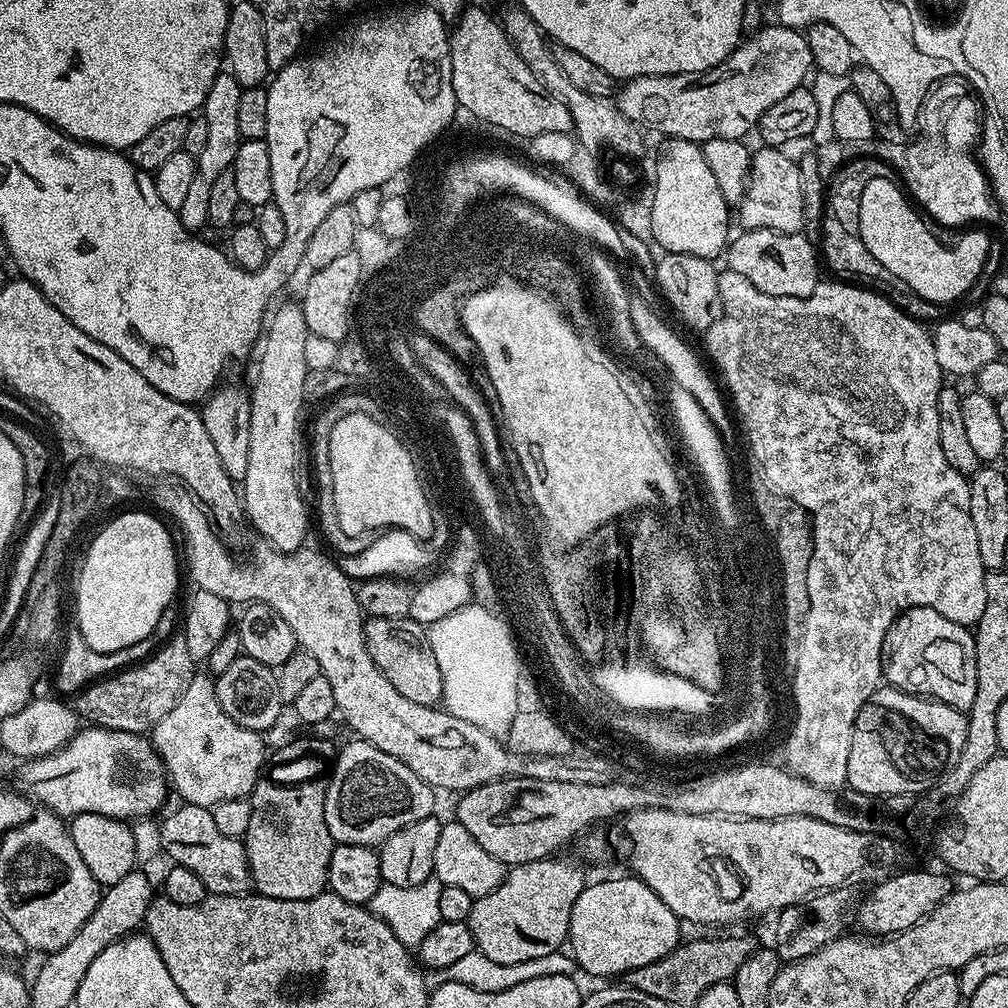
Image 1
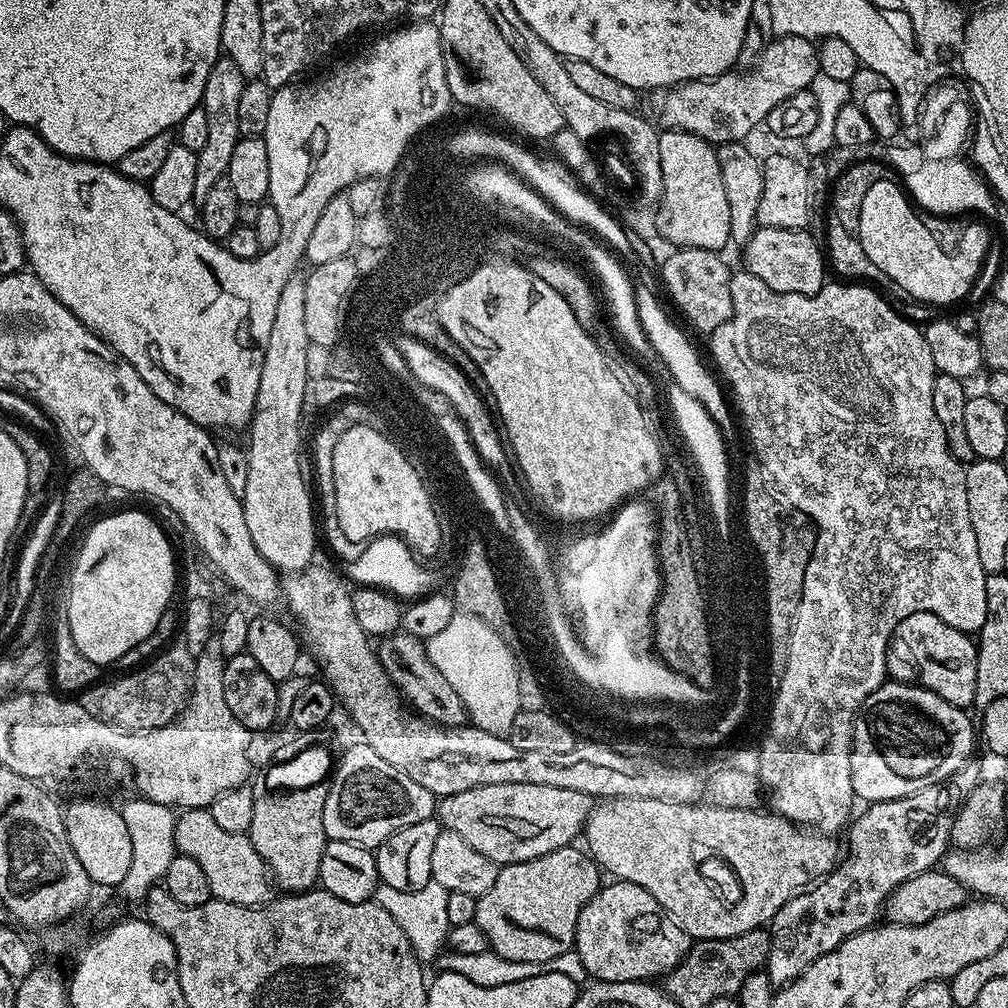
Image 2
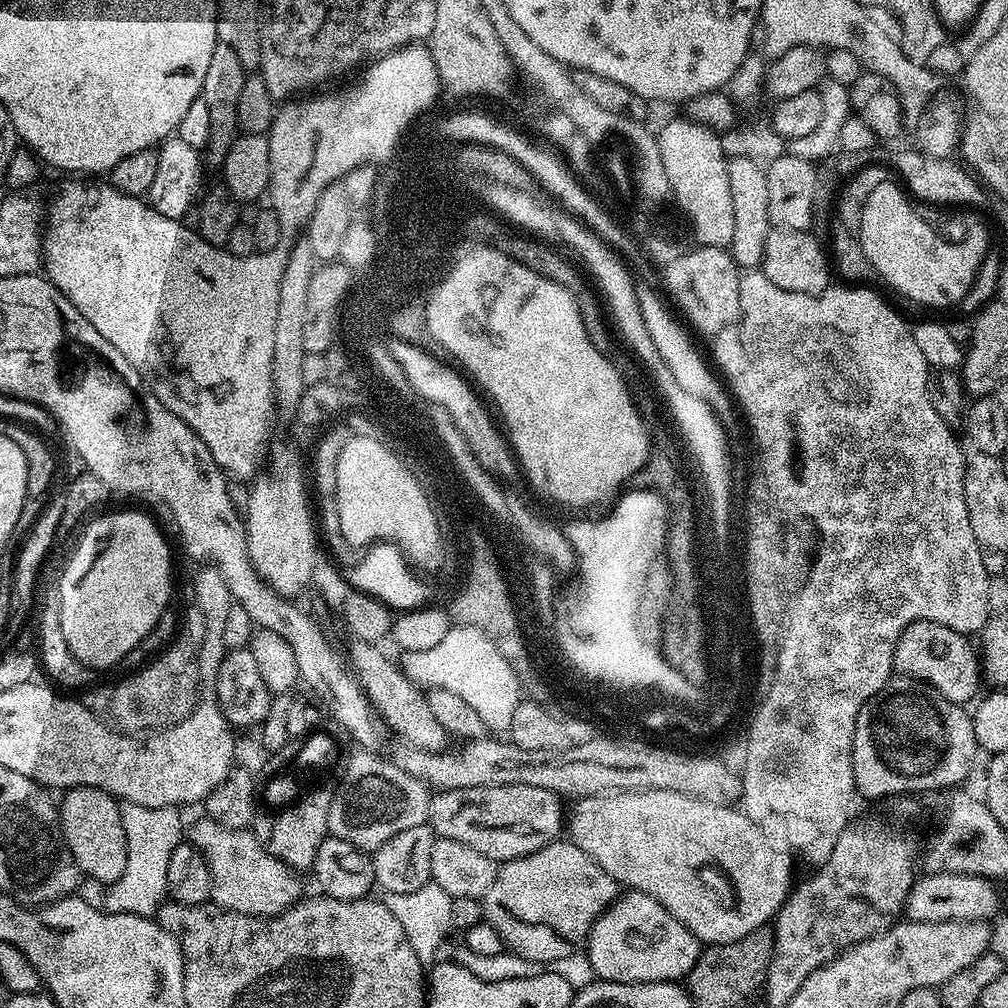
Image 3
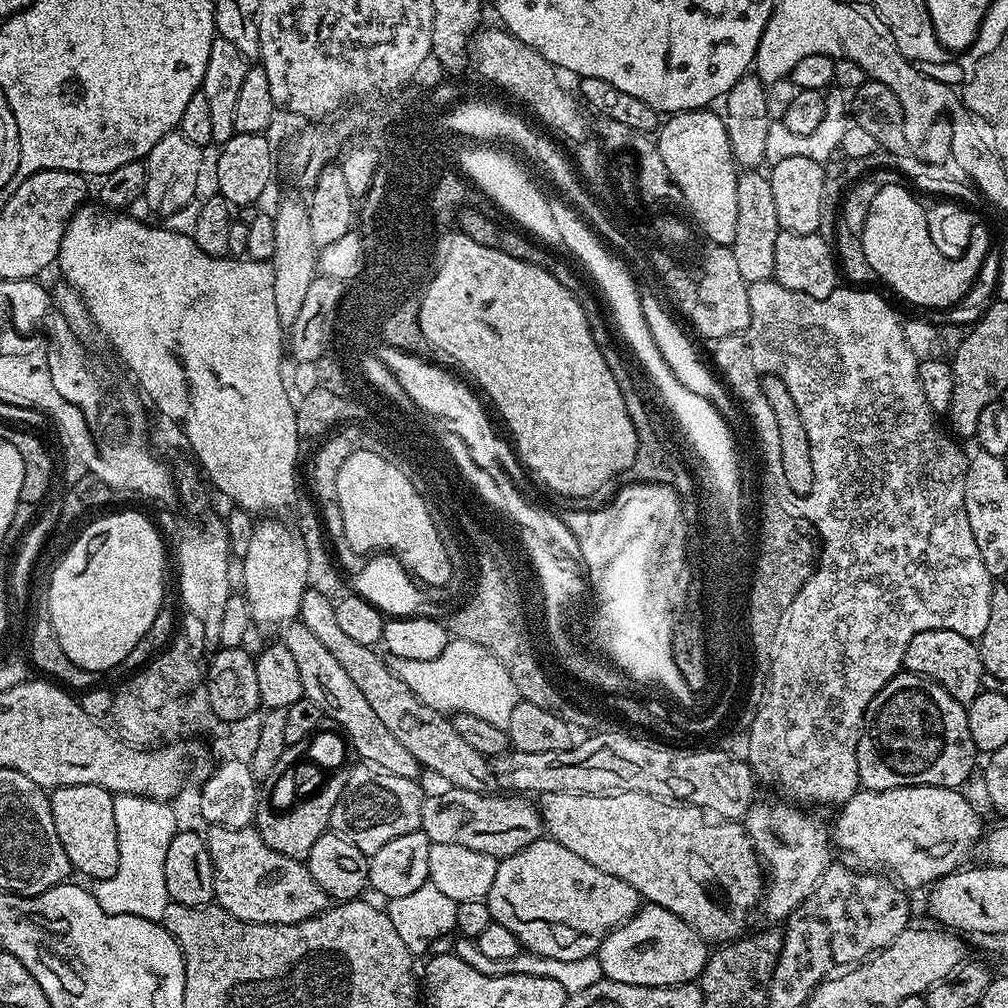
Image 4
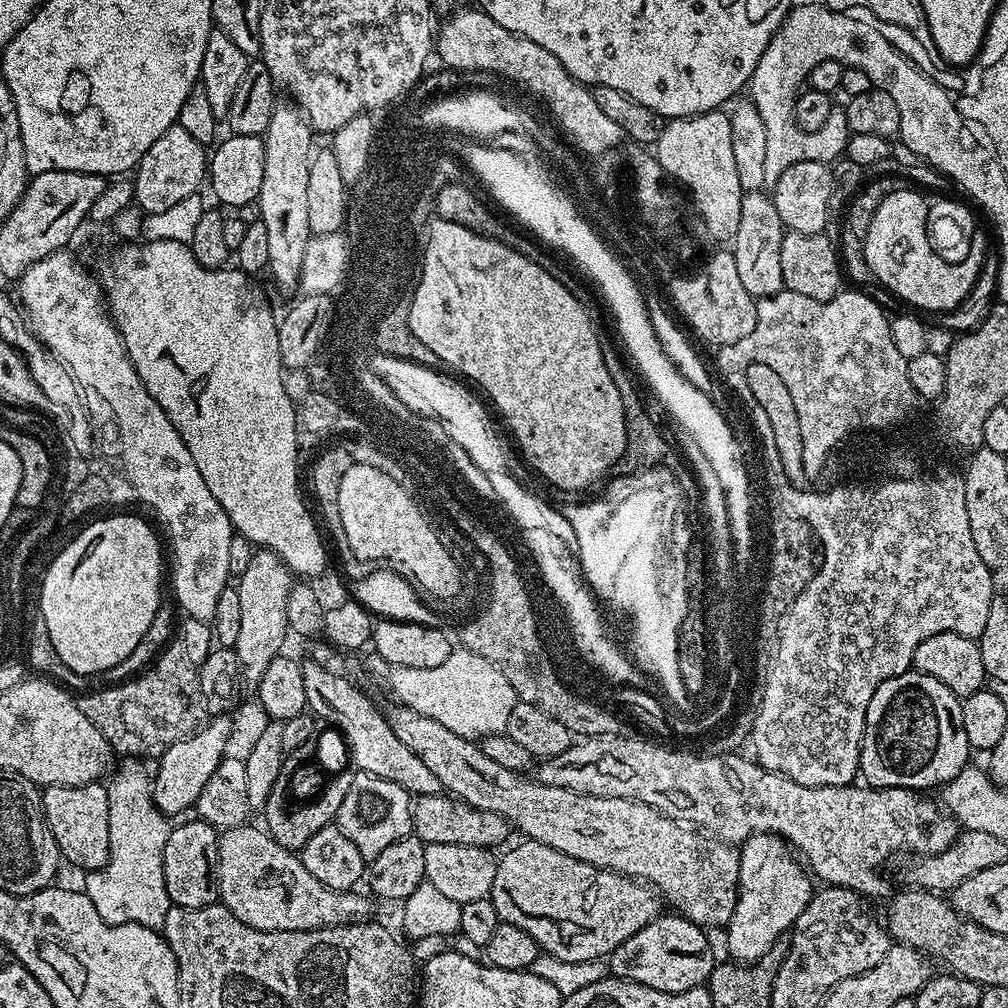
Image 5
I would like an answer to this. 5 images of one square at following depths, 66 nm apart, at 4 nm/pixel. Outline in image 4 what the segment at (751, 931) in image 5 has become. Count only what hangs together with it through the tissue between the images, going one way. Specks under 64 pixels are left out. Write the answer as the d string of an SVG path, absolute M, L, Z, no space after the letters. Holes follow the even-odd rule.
M764 804L753 807L748 815L742 821L748 830L748 837L752 840L752 845L756 848L756 855L760 857L761 865L766 869L766 887L762 897L762 912L769 916L769 921L784 922L787 921L790 913L797 908L818 886L820 877L824 871L830 867L828 860L828 844L830 848L830 836L827 831L824 832L807 816L804 812L799 812L796 808L771 808L770 805Z

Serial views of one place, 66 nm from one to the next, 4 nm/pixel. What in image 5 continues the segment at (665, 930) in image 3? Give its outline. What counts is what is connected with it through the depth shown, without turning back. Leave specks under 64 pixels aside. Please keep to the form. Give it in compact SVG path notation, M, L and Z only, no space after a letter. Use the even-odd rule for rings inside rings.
M661 914L653 918L638 934L626 938L610 957L610 972L613 977L630 982L638 982L642 986L650 986L654 990L663 992L685 992L691 988L707 985L708 975L718 963L718 957L712 953L712 944L708 941L709 933L699 924L690 922L686 917L679 914Z

